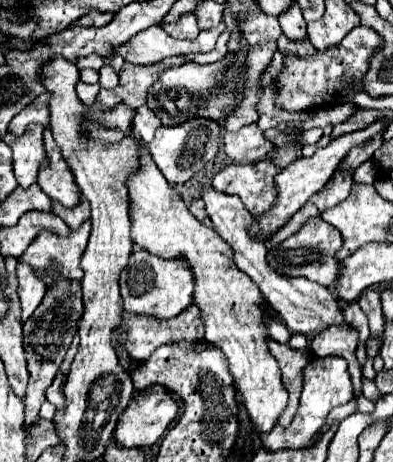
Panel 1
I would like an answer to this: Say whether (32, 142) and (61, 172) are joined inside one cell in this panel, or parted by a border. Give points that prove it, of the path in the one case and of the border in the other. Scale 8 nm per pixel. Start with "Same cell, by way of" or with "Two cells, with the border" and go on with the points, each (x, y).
Two cells, with the border (36, 184), (41, 169), (47, 168), (50, 165), (49, 158), (46, 154), (46, 149), (44, 148), (43, 139), (44, 132), (47, 129)

